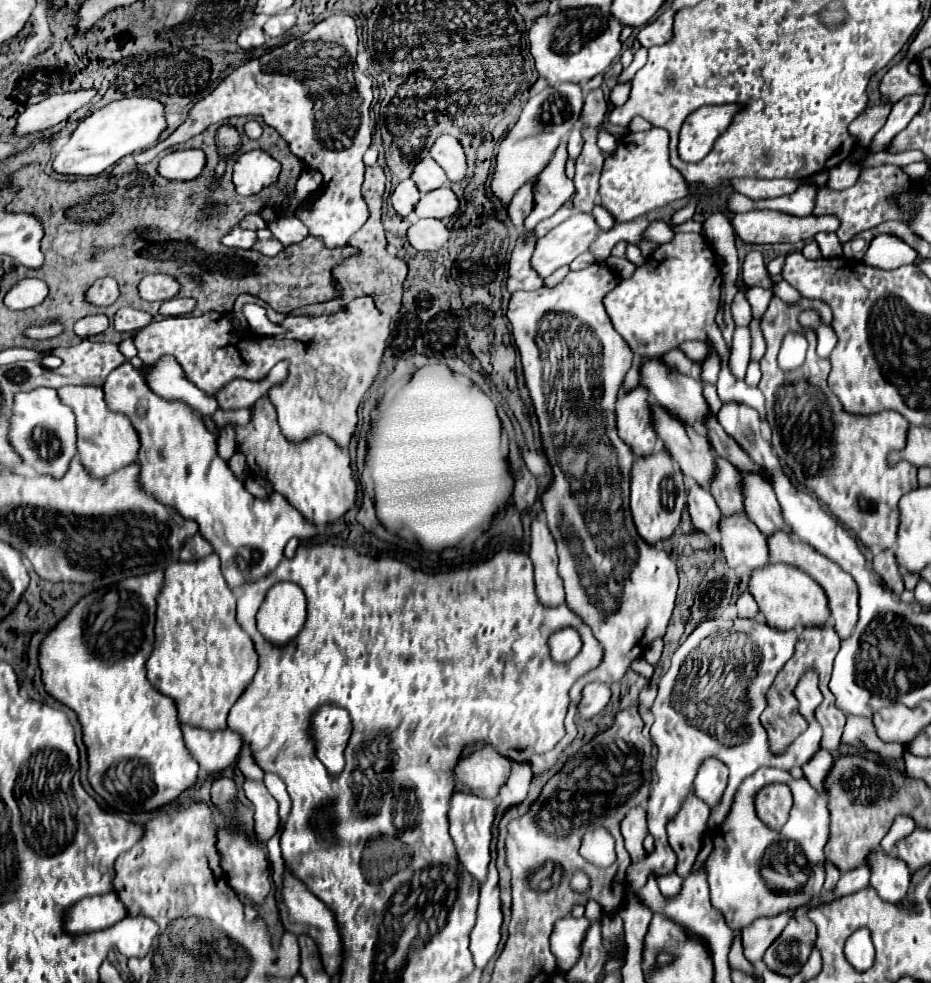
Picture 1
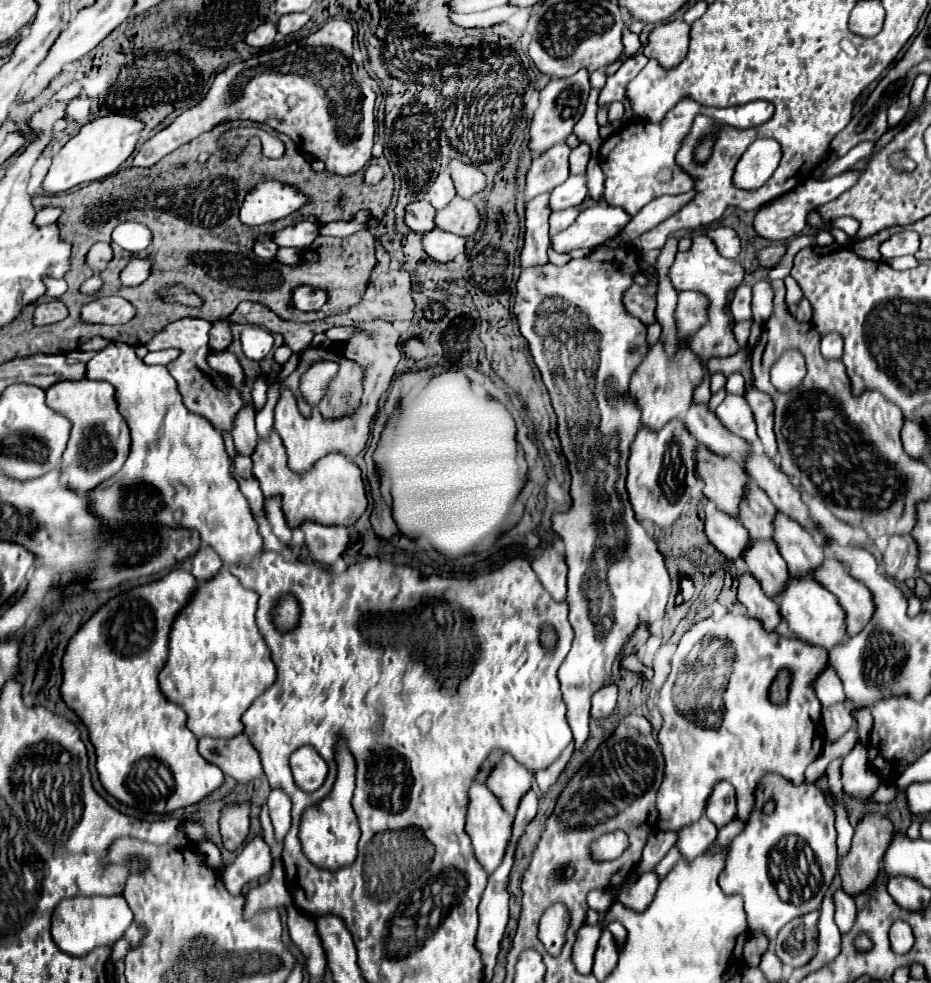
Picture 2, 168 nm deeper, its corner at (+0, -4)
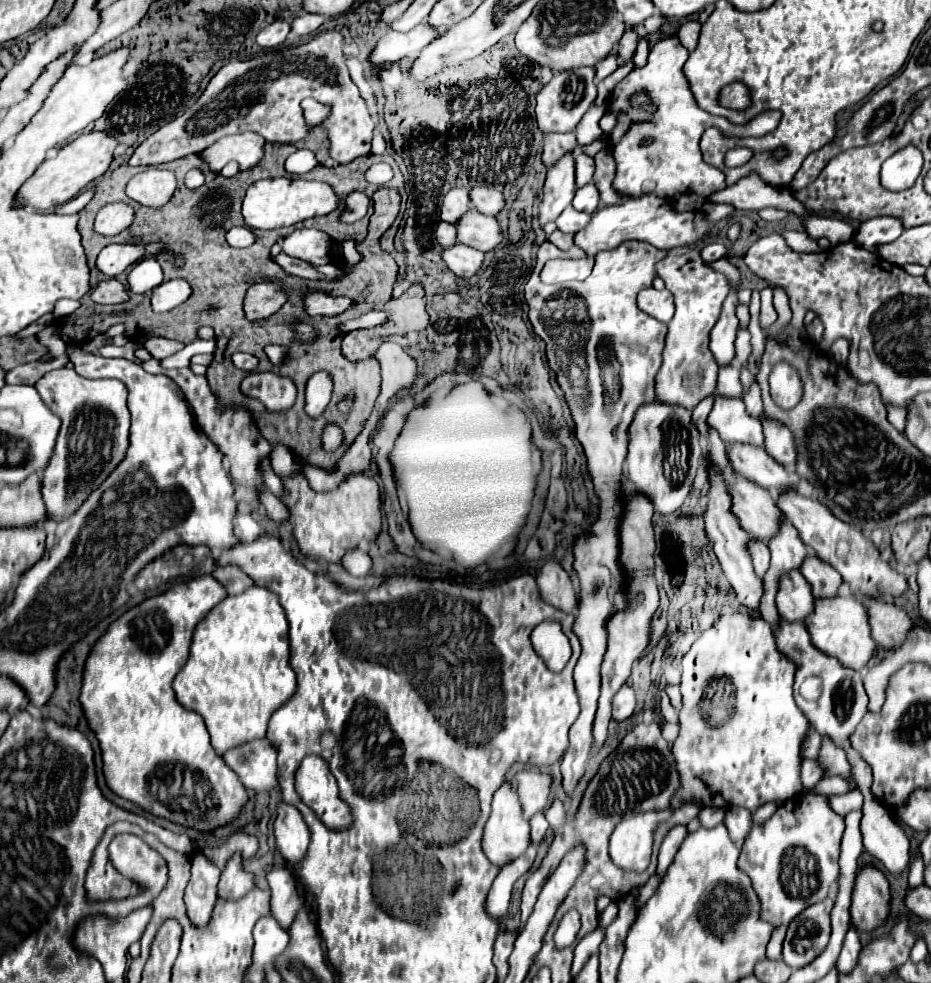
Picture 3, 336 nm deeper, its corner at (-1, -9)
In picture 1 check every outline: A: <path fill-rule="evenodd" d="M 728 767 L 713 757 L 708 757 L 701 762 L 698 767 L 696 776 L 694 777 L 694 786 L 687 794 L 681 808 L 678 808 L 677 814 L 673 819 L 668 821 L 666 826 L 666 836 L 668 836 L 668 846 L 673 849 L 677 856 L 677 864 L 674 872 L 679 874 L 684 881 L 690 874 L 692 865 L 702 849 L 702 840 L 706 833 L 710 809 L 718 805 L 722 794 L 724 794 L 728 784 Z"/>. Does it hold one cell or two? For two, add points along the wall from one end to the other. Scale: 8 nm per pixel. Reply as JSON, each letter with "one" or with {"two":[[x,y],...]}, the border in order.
{"A":{"two":[[693,788],[695,793],[710,808]]}}

